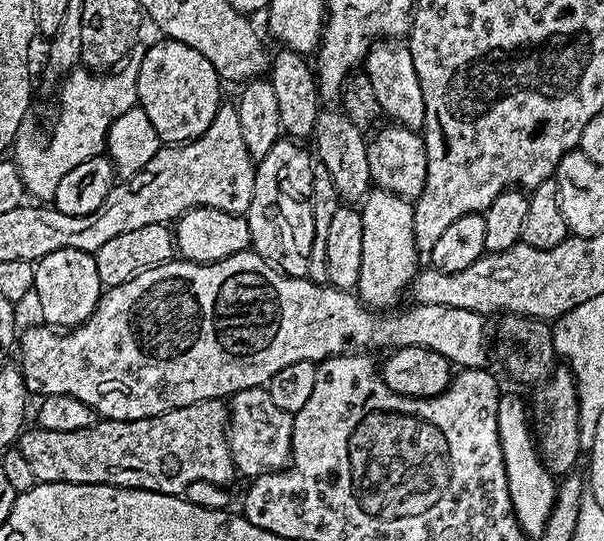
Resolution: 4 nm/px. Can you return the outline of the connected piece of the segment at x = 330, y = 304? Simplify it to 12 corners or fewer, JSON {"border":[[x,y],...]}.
{"border":[[253,250],[176,258],[85,323],[22,329],[28,393],[109,420],[421,346],[482,368],[457,306],[368,308]]}

